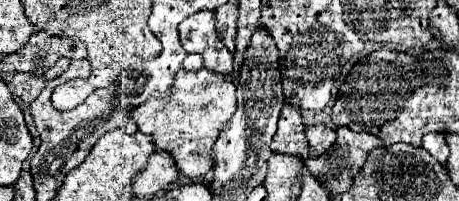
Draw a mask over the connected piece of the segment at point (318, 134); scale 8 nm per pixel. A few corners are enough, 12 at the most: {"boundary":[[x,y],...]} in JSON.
{"boundary":[[328,125],[306,127],[312,153],[320,157],[336,141],[336,129]]}

